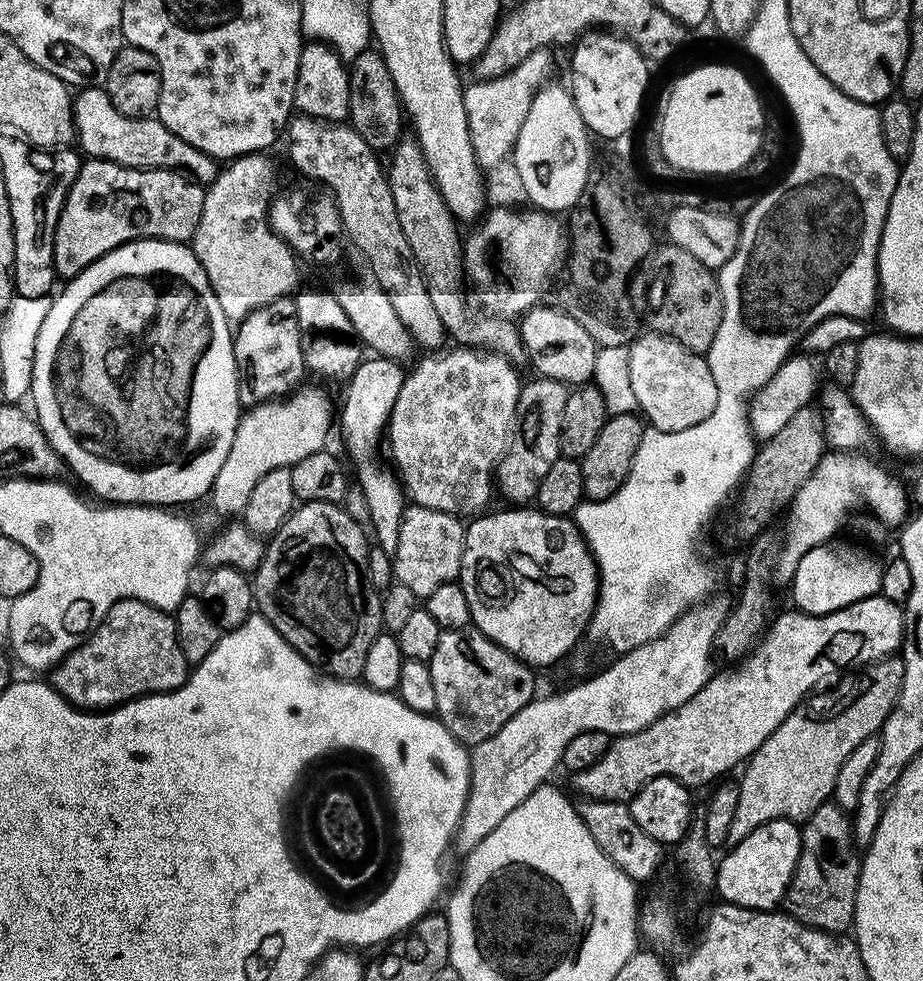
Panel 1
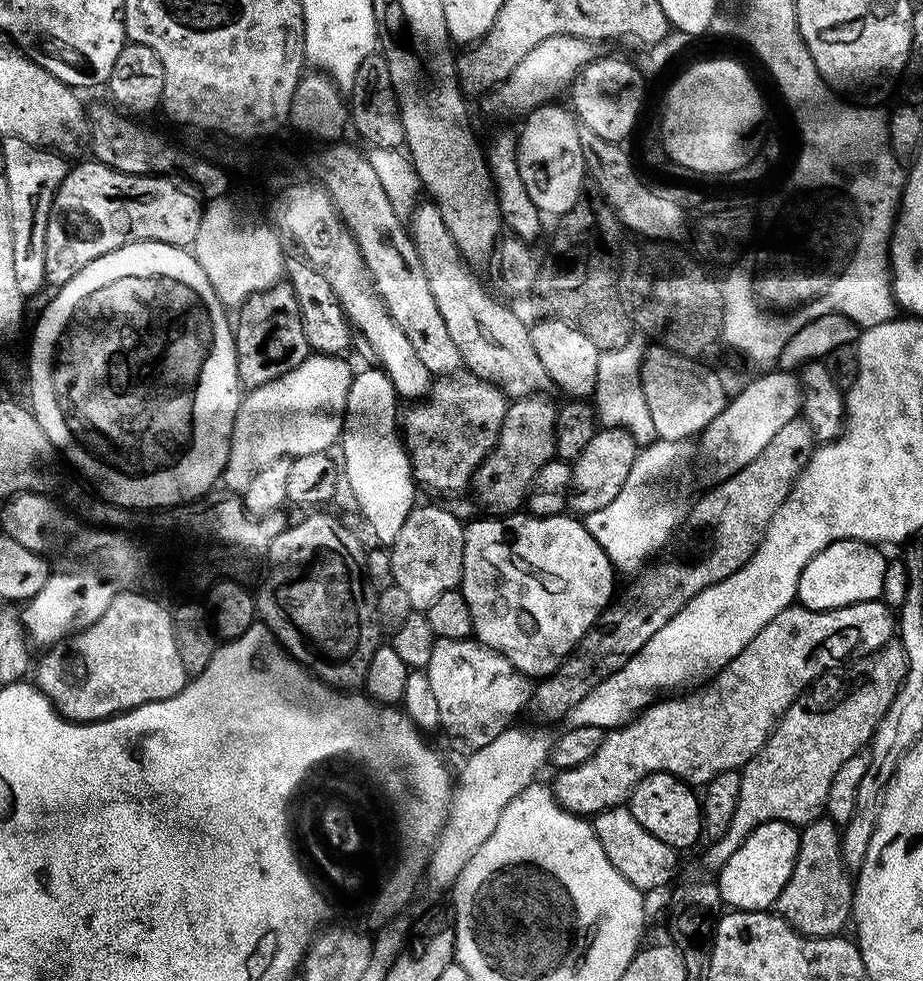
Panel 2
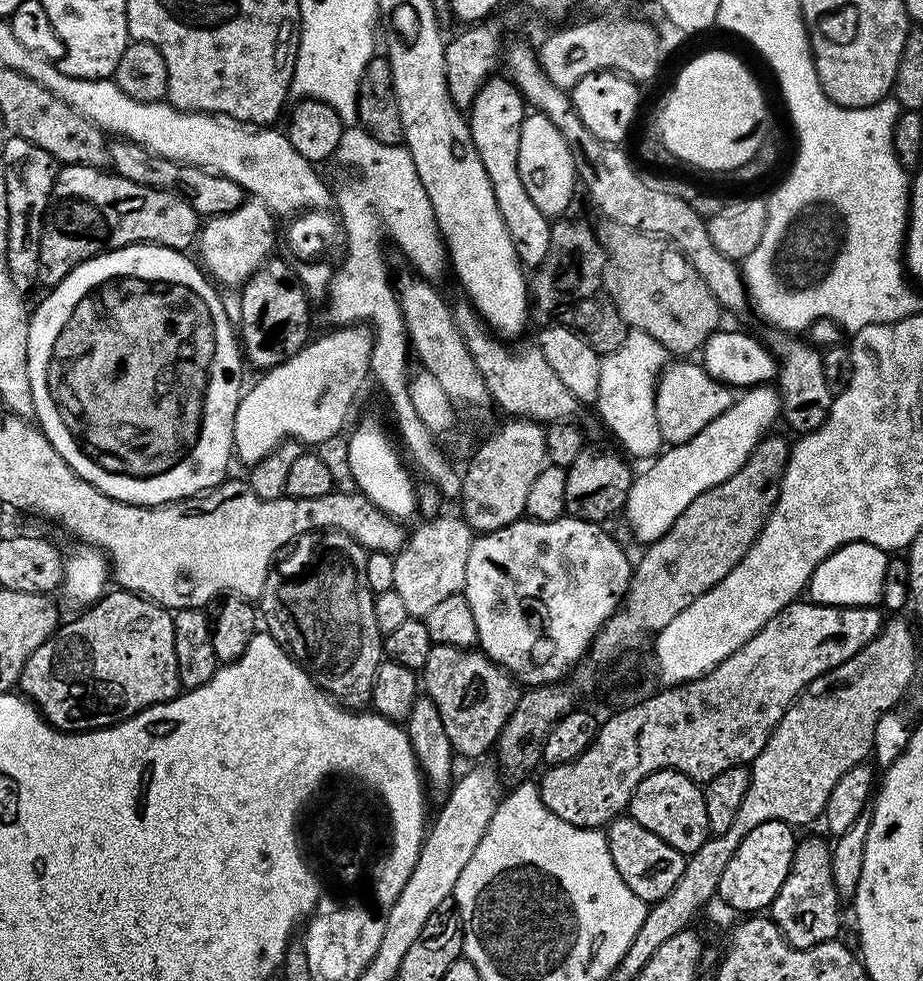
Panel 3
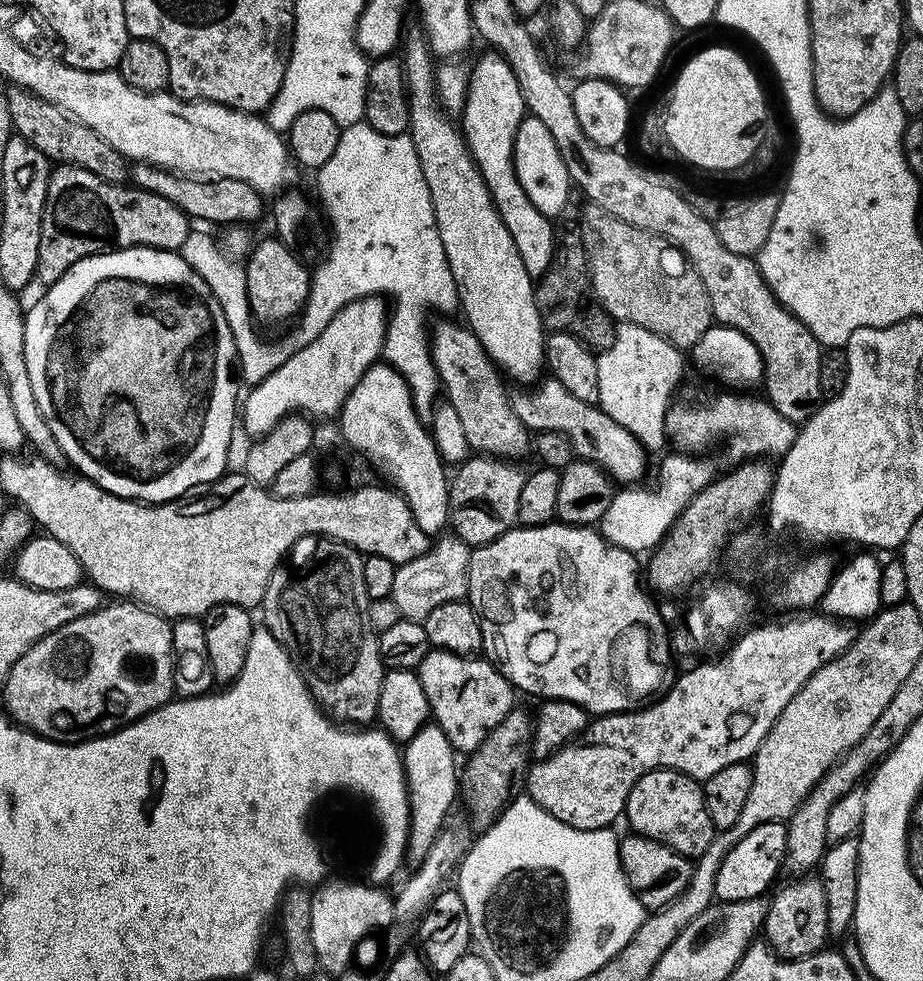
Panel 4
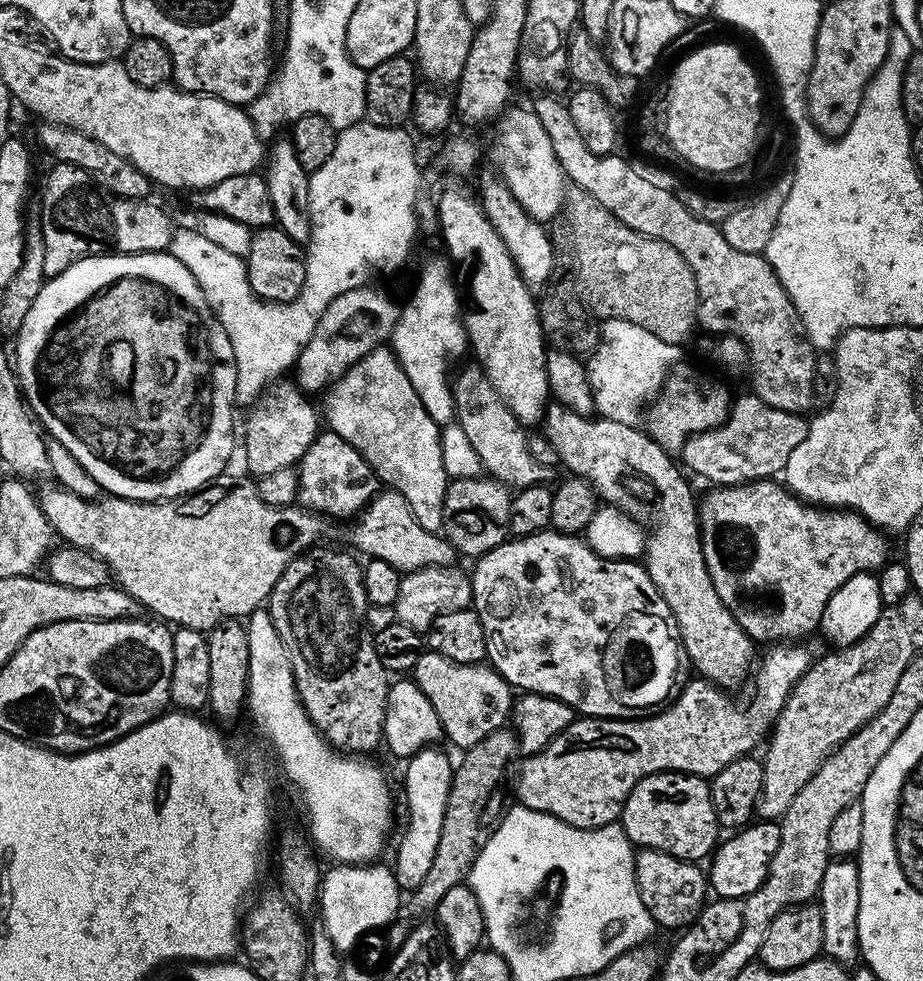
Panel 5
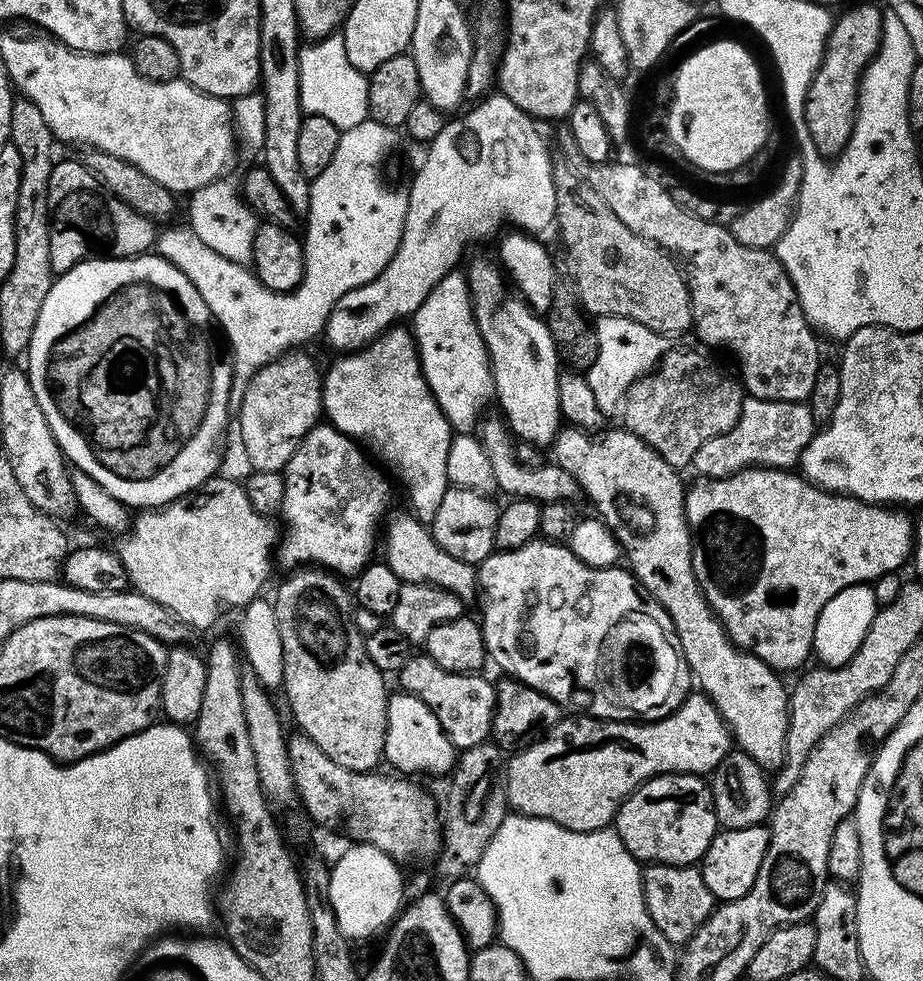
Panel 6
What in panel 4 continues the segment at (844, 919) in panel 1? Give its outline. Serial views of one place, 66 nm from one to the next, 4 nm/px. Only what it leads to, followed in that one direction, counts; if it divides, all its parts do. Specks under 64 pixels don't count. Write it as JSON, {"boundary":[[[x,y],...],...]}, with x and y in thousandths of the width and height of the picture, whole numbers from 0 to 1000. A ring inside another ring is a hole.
{"boundary":[[[875,891],[862,895],[841,914],[835,914],[832,931],[826,947],[830,961],[846,979],[863,979],[882,973],[898,961],[897,936],[895,928],[895,907],[883,892]]]}

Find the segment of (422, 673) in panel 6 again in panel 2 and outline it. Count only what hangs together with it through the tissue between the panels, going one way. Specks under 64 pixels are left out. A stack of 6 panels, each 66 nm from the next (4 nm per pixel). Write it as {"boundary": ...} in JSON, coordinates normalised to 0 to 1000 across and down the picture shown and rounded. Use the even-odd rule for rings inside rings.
{"boundary":[[[476,650],[466,667],[466,675],[462,682],[463,689],[470,703],[471,713],[475,715],[478,728],[477,742],[485,745],[498,758],[504,758],[504,764],[515,765],[535,756],[540,748],[556,741],[559,729],[572,721],[572,714],[576,709],[579,700],[573,690],[567,689],[550,672],[540,667],[533,661],[520,655],[515,650],[493,652],[492,650]]]}

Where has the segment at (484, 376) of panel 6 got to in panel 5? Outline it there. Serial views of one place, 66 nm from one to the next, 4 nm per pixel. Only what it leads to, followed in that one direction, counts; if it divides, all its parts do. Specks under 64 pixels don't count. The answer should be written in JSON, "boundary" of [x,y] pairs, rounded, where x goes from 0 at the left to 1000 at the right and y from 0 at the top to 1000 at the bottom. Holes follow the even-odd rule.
{"boundary":[[[475,261],[466,263],[458,269],[455,277],[456,279],[451,290],[451,299],[445,302],[442,311],[440,309],[437,311],[433,320],[433,327],[429,329],[429,335],[427,335],[424,340],[423,351],[424,354],[427,356],[429,362],[432,363],[433,371],[437,372],[438,376],[440,377],[442,384],[446,389],[446,392],[451,398],[453,398],[453,404],[460,418],[463,418],[466,424],[470,426],[470,430],[472,432],[482,434],[484,432],[491,431],[492,428],[492,396],[491,392],[485,392],[485,367],[496,366],[503,358],[506,360],[509,355],[509,350],[507,348],[507,338],[505,337],[505,335],[503,335],[503,324],[501,321],[501,302],[499,299],[496,297],[496,290],[495,286],[492,284],[492,277],[489,273],[489,270],[486,269],[486,266],[479,261],[478,263]]]}

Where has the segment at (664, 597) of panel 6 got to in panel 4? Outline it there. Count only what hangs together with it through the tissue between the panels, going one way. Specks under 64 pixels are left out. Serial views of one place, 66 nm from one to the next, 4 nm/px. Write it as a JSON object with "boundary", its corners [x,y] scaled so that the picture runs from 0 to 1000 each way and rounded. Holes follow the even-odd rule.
{"boundary":[[[589,385],[580,393],[569,394],[554,401],[555,417],[557,422],[568,431],[569,436],[577,441],[603,440],[609,442],[618,451],[621,466],[637,469],[646,473],[654,481],[663,486],[664,490],[672,495],[685,495],[698,485],[702,477],[703,462],[683,442],[676,434],[670,434],[661,422],[657,422],[645,412],[636,412],[622,406],[609,389],[597,385]]]}

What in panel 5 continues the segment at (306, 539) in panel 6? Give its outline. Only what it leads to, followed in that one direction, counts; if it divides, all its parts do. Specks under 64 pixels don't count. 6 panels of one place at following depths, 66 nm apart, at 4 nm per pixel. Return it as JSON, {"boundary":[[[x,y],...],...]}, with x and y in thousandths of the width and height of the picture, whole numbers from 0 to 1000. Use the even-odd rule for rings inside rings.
{"boundary":[[[359,438],[348,439],[340,446],[323,474],[325,502],[323,510],[330,519],[350,524],[352,527],[385,527],[394,521],[410,501],[410,490],[403,476],[366,442]]]}

